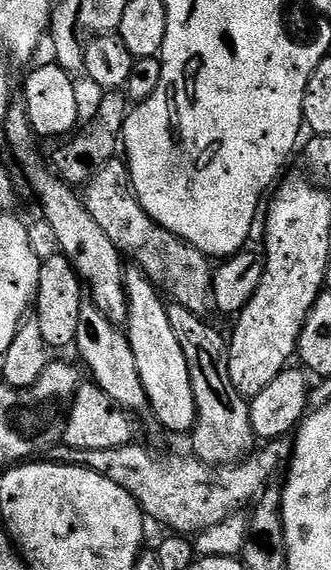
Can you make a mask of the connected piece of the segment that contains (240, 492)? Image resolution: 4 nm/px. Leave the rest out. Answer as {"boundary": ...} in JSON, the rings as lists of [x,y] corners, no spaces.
{"boundary":[[[280,438],[260,447],[238,464],[218,466],[202,464],[191,454],[171,456],[166,460],[142,448],[139,442],[109,450],[77,450],[56,446],[49,456],[52,461],[78,464],[80,468],[88,468],[109,478],[109,482],[117,482],[117,486],[124,488],[139,503],[144,517],[151,519],[152,516],[172,533],[198,534],[206,528],[217,526],[217,522],[225,522],[225,518],[244,507],[242,504],[250,505],[272,483],[271,475],[290,461],[292,447],[290,439]]]}

